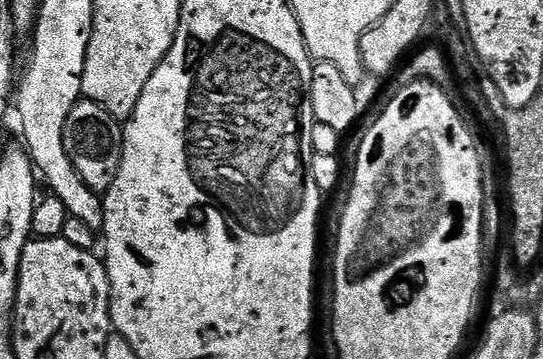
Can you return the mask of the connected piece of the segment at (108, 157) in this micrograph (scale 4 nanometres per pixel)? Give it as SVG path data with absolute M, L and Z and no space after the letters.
M85 99L78 101L68 111L68 119L64 119L64 151L68 151L68 159L72 159L72 167L76 167L80 179L99 195L107 193L120 171L123 132L120 122L104 111L102 105Z

